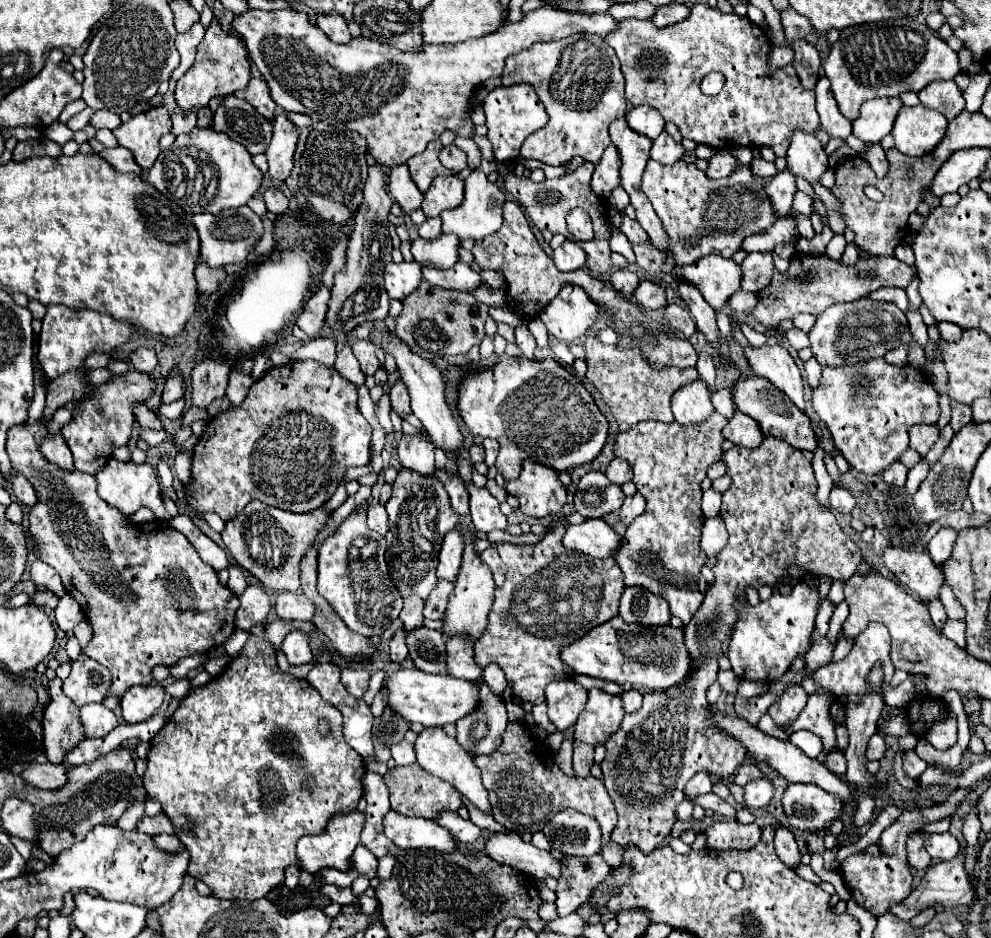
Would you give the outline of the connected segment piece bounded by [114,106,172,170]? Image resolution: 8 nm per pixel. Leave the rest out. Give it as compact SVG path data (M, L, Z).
M164 106L152 108L138 116L132 116L128 122L120 124L114 130L114 136L120 146L128 148L142 170L150 170L156 162L160 148L158 140L168 134L172 128L170 114Z

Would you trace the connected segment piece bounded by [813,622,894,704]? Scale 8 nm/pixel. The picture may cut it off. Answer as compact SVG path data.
M872 622L856 640L850 652L850 660L840 660L840 662L831 662L819 668L814 674L813 679L816 685L824 686L828 690L832 690L838 696L838 702L848 704L848 702L858 702L862 696L862 692L866 692L866 674L870 670L870 666L874 666L876 662L884 664L884 682L892 680L894 668L890 664L890 634L888 628L884 624L876 624Z

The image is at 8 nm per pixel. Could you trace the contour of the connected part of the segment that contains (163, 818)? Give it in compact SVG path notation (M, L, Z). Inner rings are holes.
M158 814L158 816L154 816L154 818L144 816L144 818L136 824L136 830L144 832L144 834L148 834L148 836L156 836L156 834L162 834L162 832L166 832L166 834L172 834L172 832L174 832L172 822L168 822L168 816L166 816L166 814Z

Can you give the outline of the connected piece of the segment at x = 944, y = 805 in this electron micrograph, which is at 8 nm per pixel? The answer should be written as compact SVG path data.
M960 788L954 794L950 794L948 800L941 803L922 808L922 810L904 810L902 816L882 832L882 836L880 836L880 858L864 856L864 852L862 852L862 854L848 856L840 864L842 880L844 880L846 888L850 890L852 898L856 900L858 906L866 908L874 916L882 916L894 906L894 902L904 902L904 898L908 898L908 894L912 892L912 880L914 880L910 866L906 862L906 850L904 850L904 842L906 842L908 832L922 828L922 824L937 822L949 816L954 812L956 804L968 796L968 792L970 792L968 788Z

